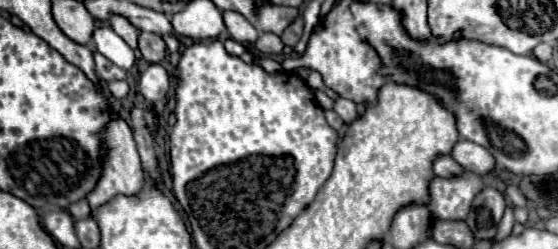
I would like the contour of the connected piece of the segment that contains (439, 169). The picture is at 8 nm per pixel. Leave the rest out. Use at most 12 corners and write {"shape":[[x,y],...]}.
{"shape":[[449,156],[433,160],[433,172],[449,178],[461,174],[463,168]]}

